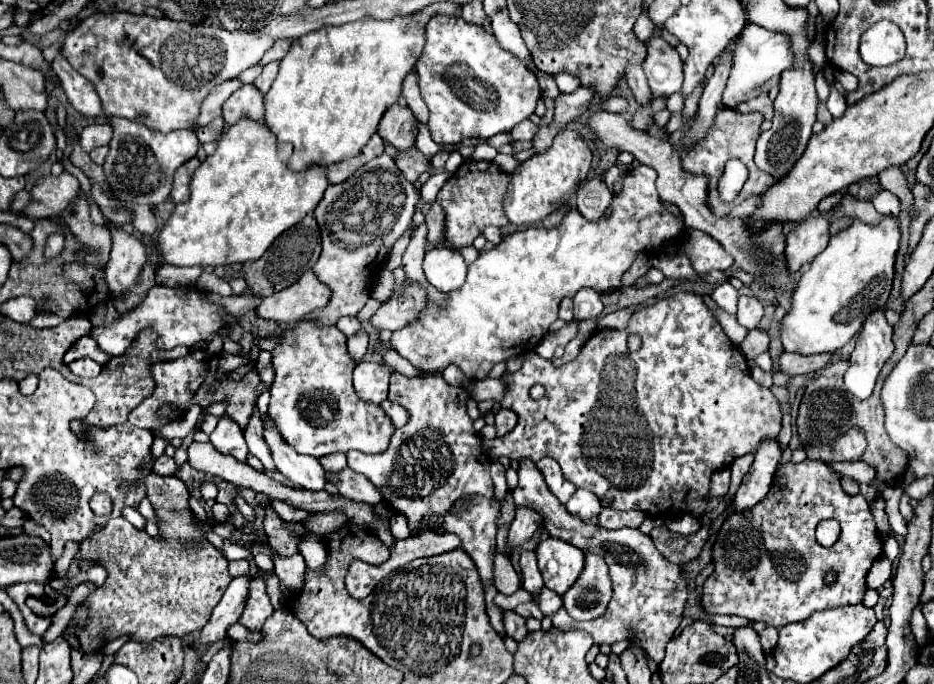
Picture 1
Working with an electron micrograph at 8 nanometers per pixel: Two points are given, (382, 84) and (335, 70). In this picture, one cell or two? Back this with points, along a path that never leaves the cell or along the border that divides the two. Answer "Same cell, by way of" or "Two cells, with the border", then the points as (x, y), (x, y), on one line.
Same cell, by way of (368, 78)

